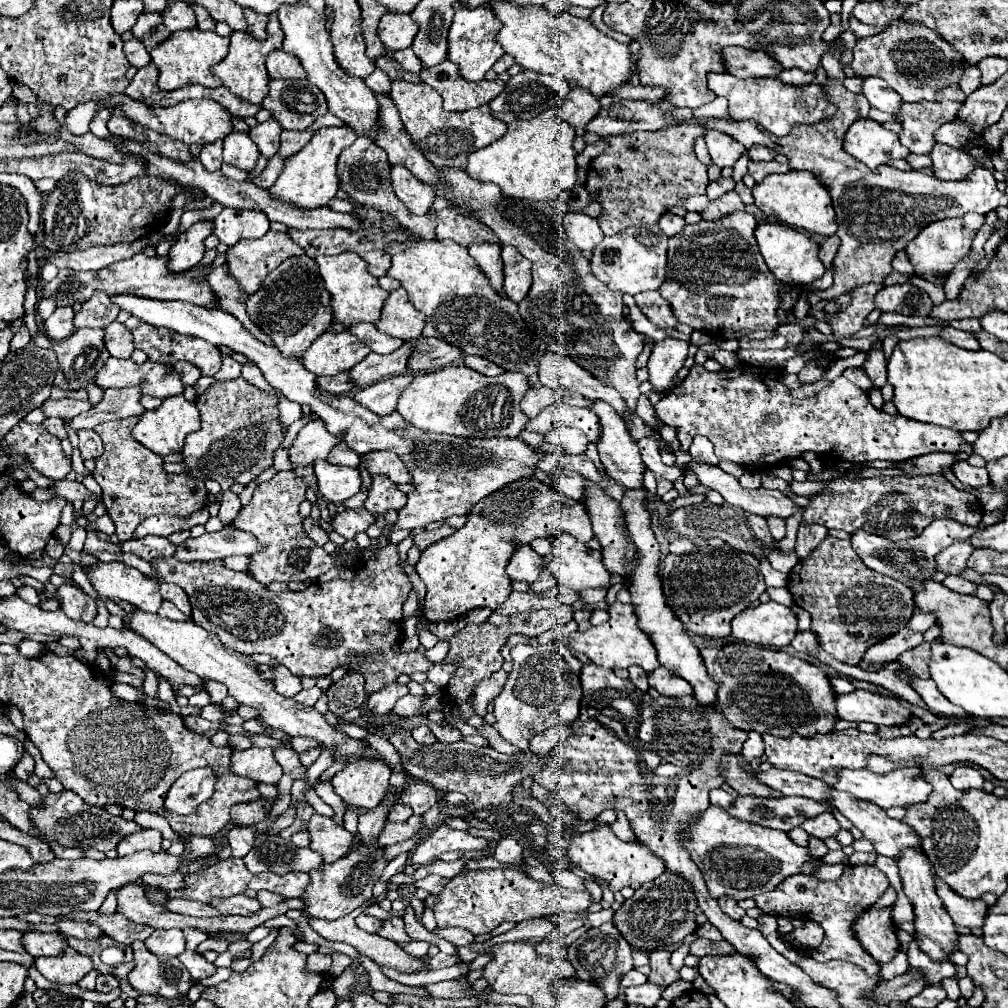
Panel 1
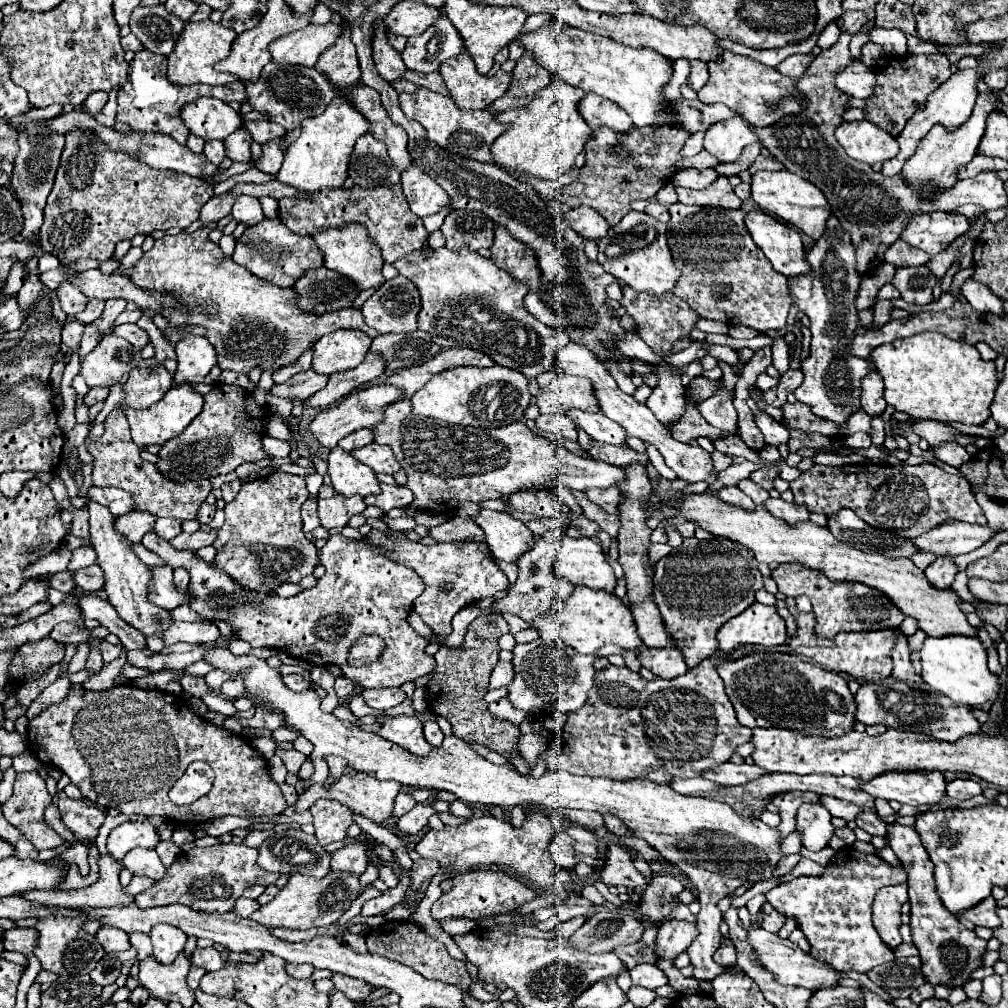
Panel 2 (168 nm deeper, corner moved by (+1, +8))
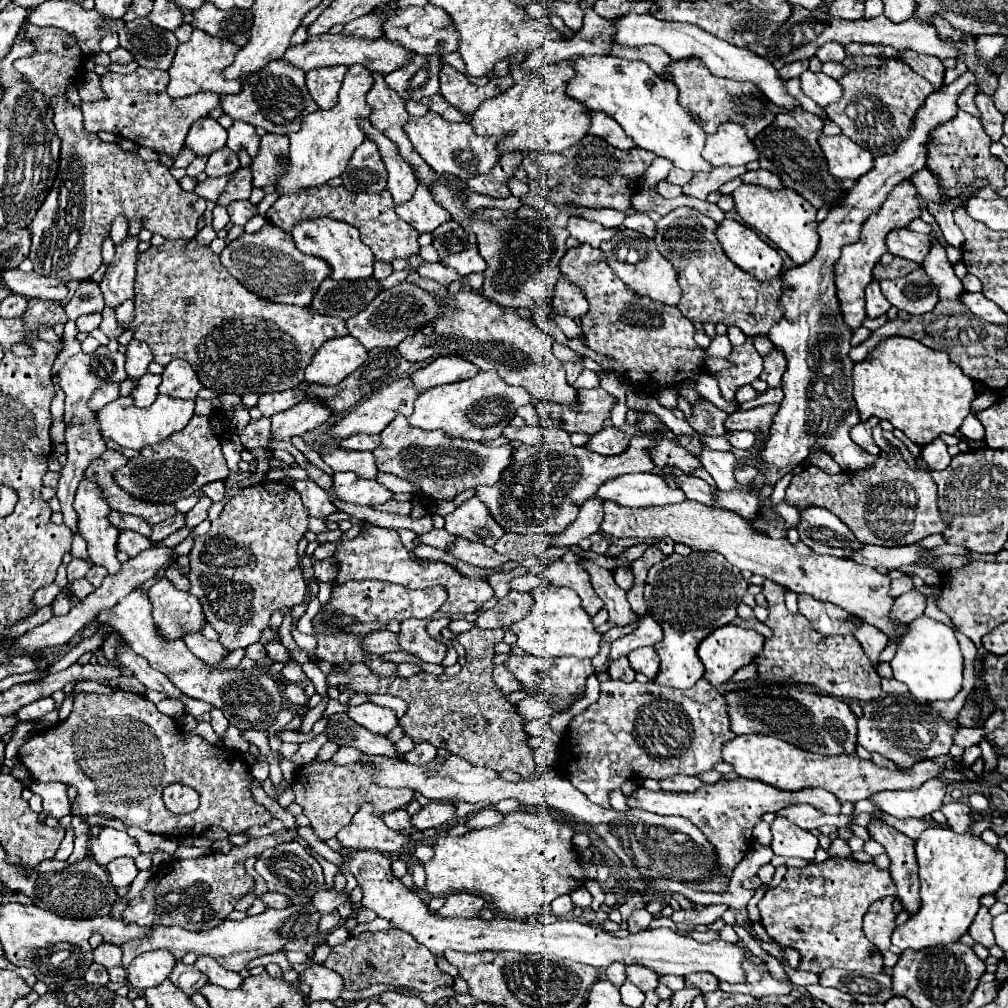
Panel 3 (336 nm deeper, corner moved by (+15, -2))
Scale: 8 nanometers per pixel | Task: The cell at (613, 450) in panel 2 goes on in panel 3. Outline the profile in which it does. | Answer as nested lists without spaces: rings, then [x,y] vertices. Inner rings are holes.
[[[649,416],[639,422],[641,436],[633,438],[629,450],[619,456],[604,456],[587,450],[585,446],[573,446],[569,434],[563,430],[545,430],[545,442],[535,446],[521,444],[513,450],[511,464],[503,470],[501,478],[493,486],[477,488],[477,496],[489,508],[491,516],[505,532],[517,534],[557,534],[575,522],[581,504],[597,492],[601,484],[611,478],[631,472],[653,472],[655,466],[649,458],[649,446],[653,446],[653,432],[663,424],[659,416]]]

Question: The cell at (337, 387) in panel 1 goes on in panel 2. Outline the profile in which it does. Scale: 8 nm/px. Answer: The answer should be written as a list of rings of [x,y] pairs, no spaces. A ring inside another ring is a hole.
[[[305,370],[299,372],[295,376],[291,376],[287,382],[273,386],[273,394],[281,396],[281,398],[299,398],[299,400],[307,400],[309,396],[313,396],[315,392],[319,392],[325,384],[329,382],[329,376],[325,374],[317,374],[313,370]]]

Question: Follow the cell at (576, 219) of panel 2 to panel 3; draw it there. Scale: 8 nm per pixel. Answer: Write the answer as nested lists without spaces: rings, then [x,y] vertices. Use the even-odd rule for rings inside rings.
[[[571,216],[567,230],[573,238],[577,238],[579,242],[591,244],[593,248],[599,248],[601,242],[607,242],[617,234],[617,228],[605,228],[599,222],[591,222],[581,216]]]

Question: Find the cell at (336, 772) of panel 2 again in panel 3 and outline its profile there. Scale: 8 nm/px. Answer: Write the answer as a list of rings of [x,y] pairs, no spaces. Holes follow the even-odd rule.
[[[342,746],[339,751],[333,755],[331,762],[339,765],[348,764],[357,761],[362,754],[363,753],[358,749]]]

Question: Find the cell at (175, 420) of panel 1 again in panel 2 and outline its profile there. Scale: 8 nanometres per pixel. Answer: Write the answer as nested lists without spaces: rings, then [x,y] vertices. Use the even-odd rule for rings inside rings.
[[[181,384],[181,386],[165,392],[165,396],[157,404],[149,406],[145,410],[125,408],[125,416],[131,426],[133,442],[139,446],[149,446],[149,444],[165,444],[167,440],[179,436],[191,424],[191,420],[201,412],[201,408],[203,408],[203,396],[197,394],[191,386]]]

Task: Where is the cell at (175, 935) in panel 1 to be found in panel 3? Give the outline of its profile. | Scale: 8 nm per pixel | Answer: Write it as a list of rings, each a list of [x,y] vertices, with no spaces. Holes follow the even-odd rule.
[[[153,950],[139,954],[127,968],[127,980],[137,990],[147,990],[159,986],[169,978],[175,966],[175,958],[167,954],[167,950]]]

